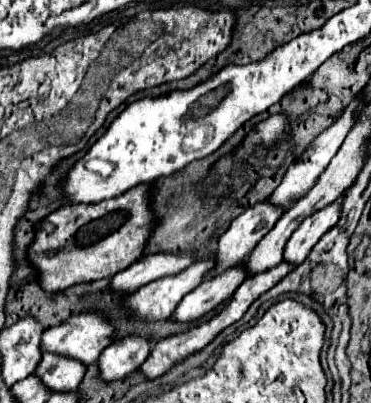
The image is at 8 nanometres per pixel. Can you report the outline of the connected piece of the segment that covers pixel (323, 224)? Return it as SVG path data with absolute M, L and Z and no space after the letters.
M342 198L334 200L334 204L328 204L326 208L320 208L318 212L312 212L290 236L286 248L284 248L284 258L290 264L302 264L314 244L330 230L334 224L338 224L340 218L340 208L342 208Z

